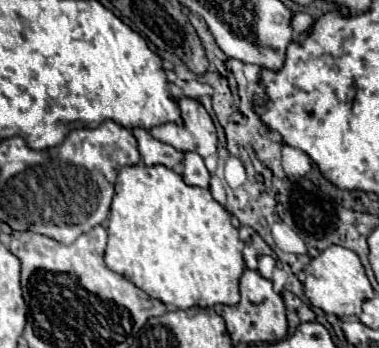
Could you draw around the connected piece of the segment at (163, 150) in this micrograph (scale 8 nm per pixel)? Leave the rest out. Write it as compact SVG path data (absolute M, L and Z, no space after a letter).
M131 128L133 136L137 138L139 142L139 154L141 154L141 160L145 166L155 166L155 164L161 164L169 170L177 170L181 160L183 160L183 152L175 150L173 146L169 144L163 144L159 140L155 140L145 128Z

